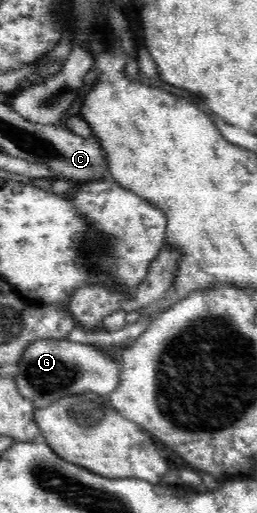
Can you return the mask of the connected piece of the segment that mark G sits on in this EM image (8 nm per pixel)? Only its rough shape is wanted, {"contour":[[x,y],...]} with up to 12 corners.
{"contour":[[38,339],[17,363],[17,389],[44,406],[106,396],[121,366],[103,348]]}

